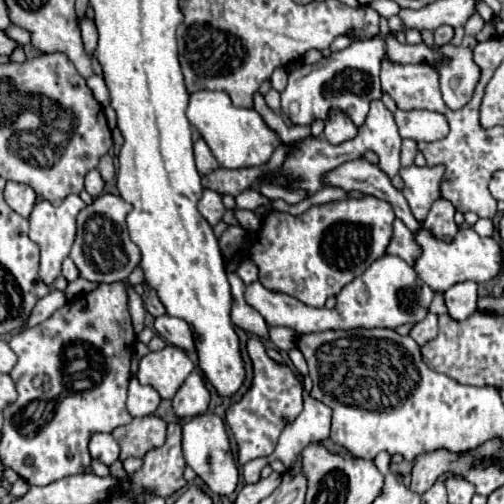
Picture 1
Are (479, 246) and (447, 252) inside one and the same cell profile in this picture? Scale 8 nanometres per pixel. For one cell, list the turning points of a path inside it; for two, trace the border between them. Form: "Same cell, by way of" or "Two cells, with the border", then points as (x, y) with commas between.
Same cell, by way of (475, 255)

